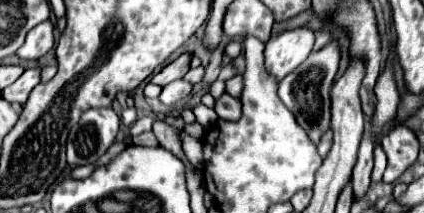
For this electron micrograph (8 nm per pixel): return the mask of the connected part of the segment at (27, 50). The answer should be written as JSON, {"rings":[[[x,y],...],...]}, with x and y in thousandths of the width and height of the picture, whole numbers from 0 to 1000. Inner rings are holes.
{"rings":[[[101,99],[64,155],[64,183],[59,183],[54,221],[45,221],[45,239],[40,239],[40,268],[92,277],[120,221],[125,221],[125,117],[120,117],[120,99]]]}

